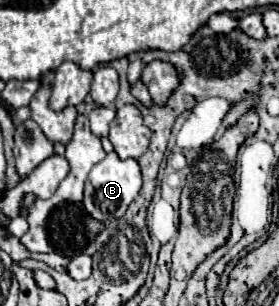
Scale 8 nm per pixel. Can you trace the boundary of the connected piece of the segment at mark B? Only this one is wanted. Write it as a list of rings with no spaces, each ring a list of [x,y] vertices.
[[[115,152],[107,154],[105,160],[93,166],[85,184],[85,208],[95,220],[109,220],[109,218],[123,218],[129,204],[141,190],[141,170],[137,160],[121,160]]]

